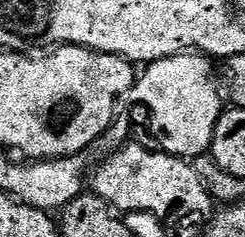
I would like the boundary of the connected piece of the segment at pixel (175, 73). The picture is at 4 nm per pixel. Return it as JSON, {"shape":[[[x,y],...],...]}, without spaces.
{"shape":[[[191,52],[156,60],[143,69],[146,70],[143,74],[141,71],[137,75],[136,95],[138,94],[139,104],[150,113],[150,130],[154,133],[155,140],[159,142],[157,145],[173,158],[193,160],[205,155],[211,149],[214,129],[224,111],[224,104],[222,104],[224,94],[220,86],[218,91],[218,86],[214,83],[214,74],[216,78],[216,66],[215,70],[214,66],[215,63],[205,54]]]}

